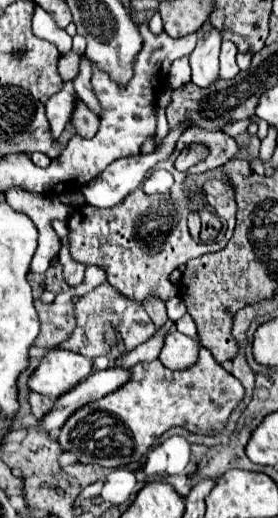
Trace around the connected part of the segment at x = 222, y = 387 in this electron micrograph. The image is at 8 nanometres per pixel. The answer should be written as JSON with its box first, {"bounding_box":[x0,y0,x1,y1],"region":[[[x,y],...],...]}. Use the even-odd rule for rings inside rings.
{"bounding_box":[58,347,244,467],"region":[[[204,347],[202,357],[196,361],[196,365],[184,371],[170,371],[156,359],[150,363],[148,361],[138,363],[130,371],[132,379],[122,389],[94,401],[94,405],[86,405],[86,409],[78,409],[74,417],[70,417],[62,427],[58,441],[64,447],[64,451],[76,453],[80,463],[98,463],[102,467],[122,467],[122,465],[126,467],[132,461],[140,461],[142,455],[152,447],[152,443],[172,427],[182,427],[188,433],[202,435],[220,433],[226,427],[230,413],[244,399],[242,383],[234,375],[224,371]]]}

